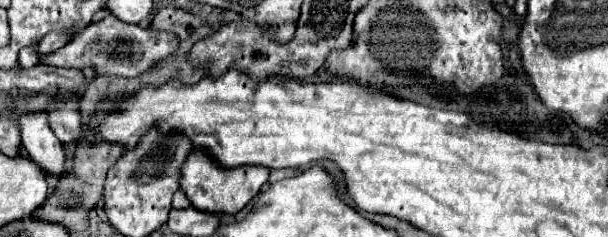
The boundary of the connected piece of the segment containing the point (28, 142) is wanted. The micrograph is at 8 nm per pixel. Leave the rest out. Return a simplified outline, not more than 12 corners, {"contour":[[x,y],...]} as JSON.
{"contour":[[43,110],[19,116],[27,154],[65,174],[63,146]]}

